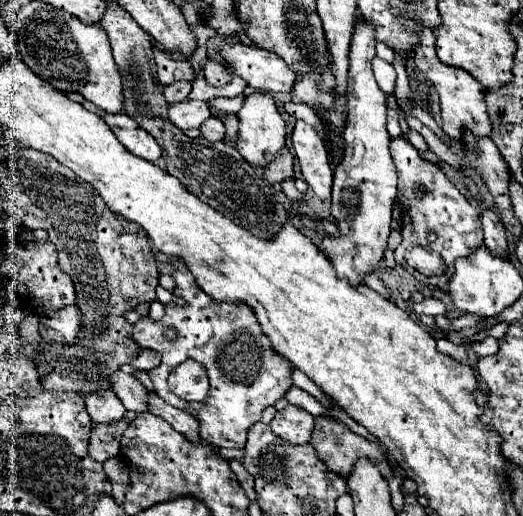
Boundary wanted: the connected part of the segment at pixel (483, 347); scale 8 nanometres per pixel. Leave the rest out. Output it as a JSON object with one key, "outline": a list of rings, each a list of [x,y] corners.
{"outline":[[[488,336],[486,340],[482,340],[480,344],[470,344],[470,348],[474,350],[474,354],[478,354],[478,356],[492,356],[492,354],[496,354],[498,352],[498,340],[496,338],[492,338],[492,336]]]}

